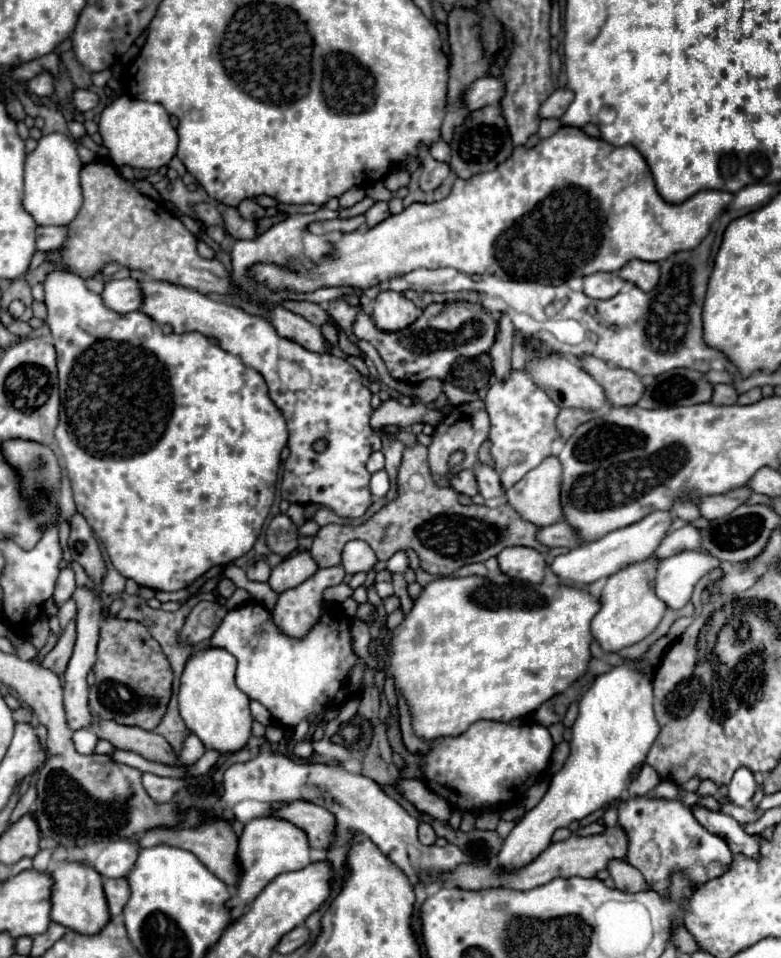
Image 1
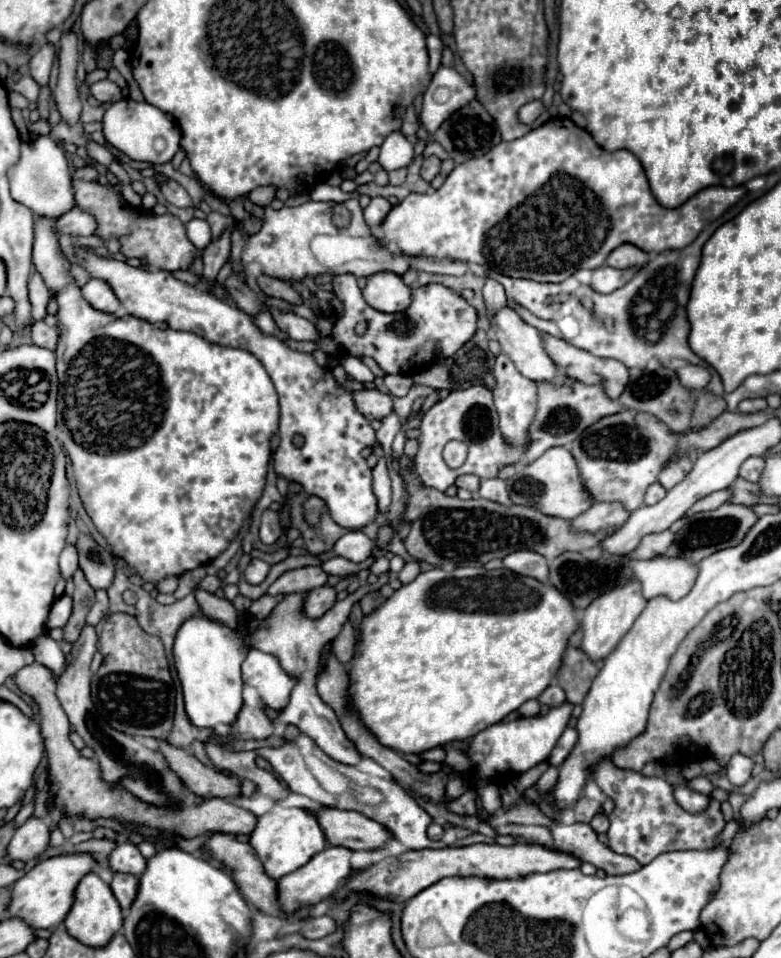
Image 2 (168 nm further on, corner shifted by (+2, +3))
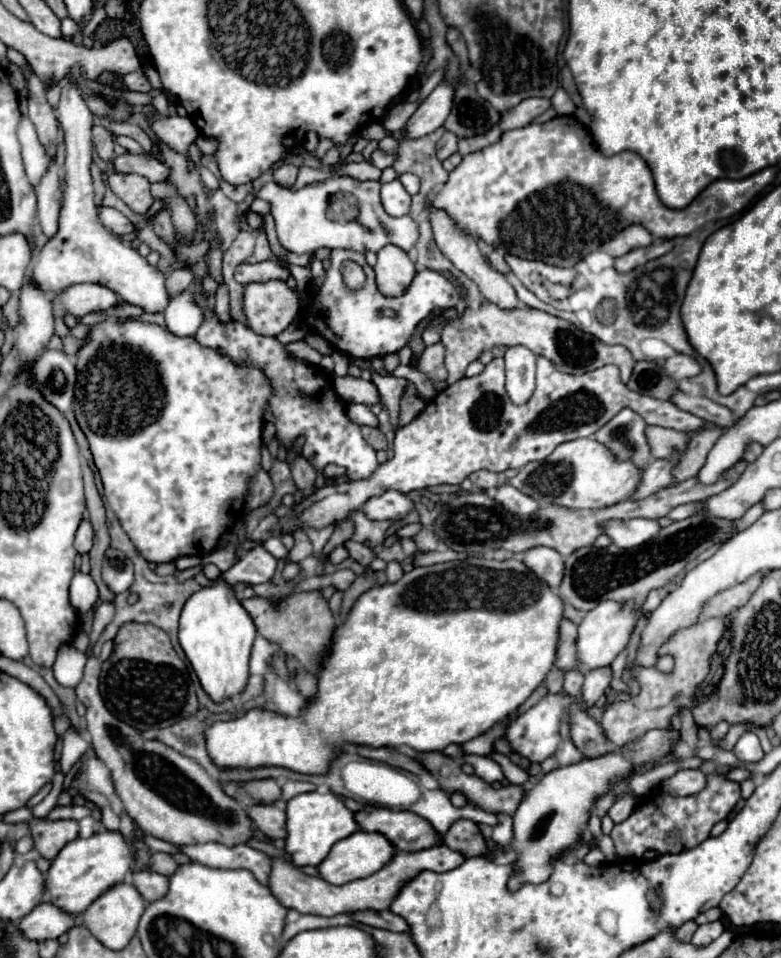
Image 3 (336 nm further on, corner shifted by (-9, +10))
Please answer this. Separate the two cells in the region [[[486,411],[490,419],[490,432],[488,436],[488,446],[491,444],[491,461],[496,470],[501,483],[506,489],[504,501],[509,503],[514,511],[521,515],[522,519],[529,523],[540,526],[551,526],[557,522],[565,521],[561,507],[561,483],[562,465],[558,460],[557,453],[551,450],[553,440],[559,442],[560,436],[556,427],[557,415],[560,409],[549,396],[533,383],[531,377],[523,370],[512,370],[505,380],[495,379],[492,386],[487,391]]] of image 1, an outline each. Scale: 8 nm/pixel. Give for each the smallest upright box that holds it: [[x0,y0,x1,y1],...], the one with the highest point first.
[[484,369,560,488],[504,453,565,526]]

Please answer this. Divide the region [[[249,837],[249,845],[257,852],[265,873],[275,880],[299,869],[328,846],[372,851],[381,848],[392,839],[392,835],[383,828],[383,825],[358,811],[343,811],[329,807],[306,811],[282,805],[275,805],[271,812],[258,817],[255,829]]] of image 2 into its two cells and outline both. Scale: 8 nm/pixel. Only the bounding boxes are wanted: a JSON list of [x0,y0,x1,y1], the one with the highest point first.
[[249,805,327,879],[308,807,392,851]]

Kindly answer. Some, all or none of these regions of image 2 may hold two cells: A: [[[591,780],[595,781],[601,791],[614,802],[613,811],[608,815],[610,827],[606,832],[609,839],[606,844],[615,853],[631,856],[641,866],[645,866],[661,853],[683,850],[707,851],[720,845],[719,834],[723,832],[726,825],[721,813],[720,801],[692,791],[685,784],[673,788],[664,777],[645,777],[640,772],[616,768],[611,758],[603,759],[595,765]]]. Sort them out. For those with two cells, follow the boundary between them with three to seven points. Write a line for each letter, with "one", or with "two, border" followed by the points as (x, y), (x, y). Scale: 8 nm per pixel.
A: two, border (674, 788), (674, 798), (688, 812), (701, 812), (708, 806), (711, 799)

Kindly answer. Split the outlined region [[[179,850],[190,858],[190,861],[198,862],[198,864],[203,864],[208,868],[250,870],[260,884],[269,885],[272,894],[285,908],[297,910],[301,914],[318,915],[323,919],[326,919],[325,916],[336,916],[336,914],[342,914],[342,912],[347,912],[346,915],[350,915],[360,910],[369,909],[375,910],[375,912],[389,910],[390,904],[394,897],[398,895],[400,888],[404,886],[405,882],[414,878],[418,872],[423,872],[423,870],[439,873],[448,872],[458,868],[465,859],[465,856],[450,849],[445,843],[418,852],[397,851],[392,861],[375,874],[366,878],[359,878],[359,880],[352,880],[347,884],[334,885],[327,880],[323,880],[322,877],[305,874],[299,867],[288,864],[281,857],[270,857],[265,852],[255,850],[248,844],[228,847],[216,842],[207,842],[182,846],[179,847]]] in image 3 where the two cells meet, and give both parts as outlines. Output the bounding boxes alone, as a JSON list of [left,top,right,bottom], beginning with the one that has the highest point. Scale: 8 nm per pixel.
[[179,842,272,885],[269,843,465,919]]

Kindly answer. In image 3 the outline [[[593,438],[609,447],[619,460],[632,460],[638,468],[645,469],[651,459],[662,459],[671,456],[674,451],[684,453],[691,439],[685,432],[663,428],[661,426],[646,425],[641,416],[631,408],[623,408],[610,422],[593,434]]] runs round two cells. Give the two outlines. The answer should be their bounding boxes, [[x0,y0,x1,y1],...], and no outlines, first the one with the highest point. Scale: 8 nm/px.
[[593,408,652,469],[644,425,691,459]]

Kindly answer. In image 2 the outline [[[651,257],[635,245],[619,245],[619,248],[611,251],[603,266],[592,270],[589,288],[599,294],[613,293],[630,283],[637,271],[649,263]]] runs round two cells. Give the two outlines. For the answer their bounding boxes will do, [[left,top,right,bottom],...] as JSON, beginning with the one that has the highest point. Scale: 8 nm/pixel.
[[604,244,652,270],[589,265,638,294]]

